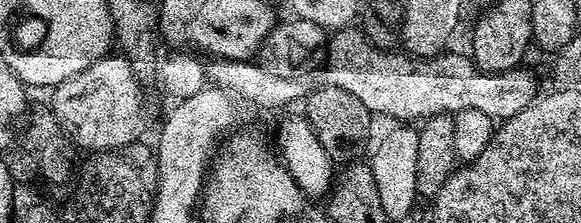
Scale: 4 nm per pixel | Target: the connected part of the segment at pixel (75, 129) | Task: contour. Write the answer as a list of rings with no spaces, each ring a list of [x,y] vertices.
[[[109,55],[98,59],[86,71],[78,71],[61,85],[55,86],[50,101],[56,104],[60,119],[67,125],[69,133],[84,145],[119,146],[135,144],[141,140],[140,132],[144,129],[144,93],[140,90],[140,81],[136,78],[133,62],[123,55]]]

